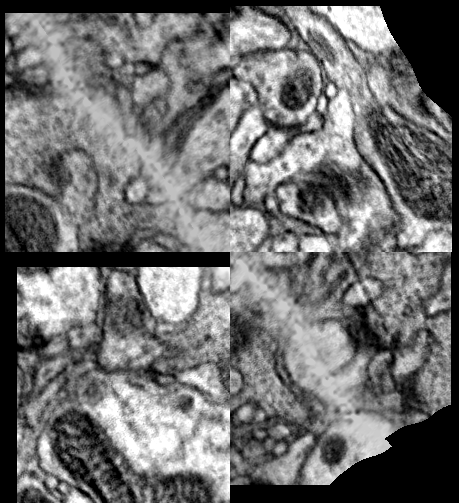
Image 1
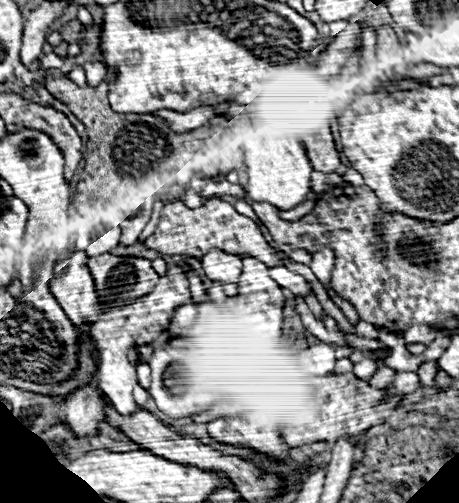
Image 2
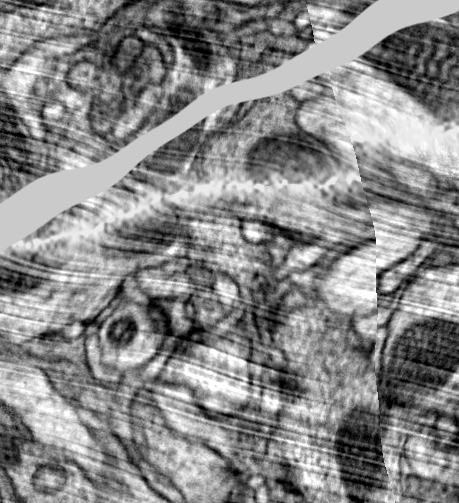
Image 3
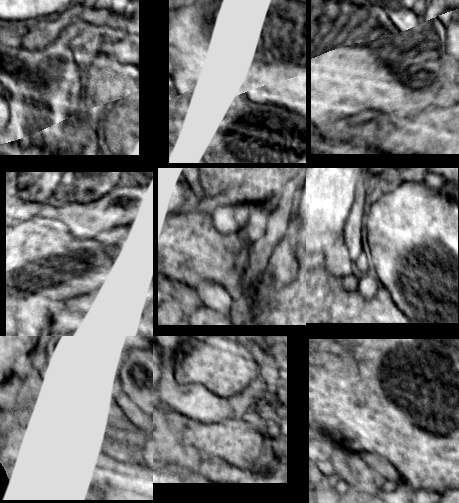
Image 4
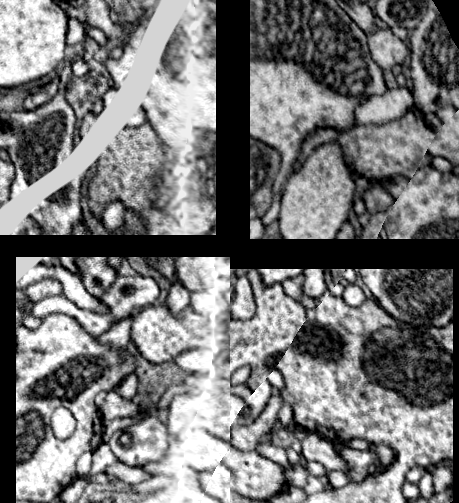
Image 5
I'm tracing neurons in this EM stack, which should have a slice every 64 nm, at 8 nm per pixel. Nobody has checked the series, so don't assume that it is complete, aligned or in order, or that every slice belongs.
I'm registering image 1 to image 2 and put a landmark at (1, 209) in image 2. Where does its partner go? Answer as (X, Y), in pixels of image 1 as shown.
(364, 311)

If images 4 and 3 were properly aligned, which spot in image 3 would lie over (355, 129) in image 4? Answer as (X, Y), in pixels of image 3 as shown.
(435, 193)

